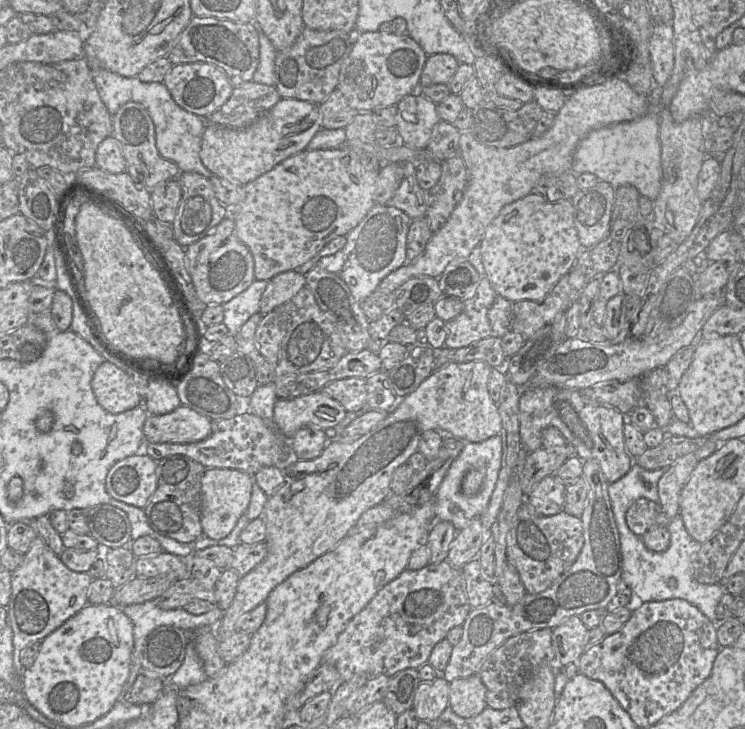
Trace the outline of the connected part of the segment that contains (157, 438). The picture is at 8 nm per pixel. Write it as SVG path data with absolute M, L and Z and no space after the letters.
M182 404L167 414L148 415L144 422L144 440L149 443L188 444L206 439L213 422Z

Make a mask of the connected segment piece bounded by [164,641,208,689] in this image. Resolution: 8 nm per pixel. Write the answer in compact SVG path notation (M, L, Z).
M189 641L186 645L186 653L182 665L171 677L164 680L164 689L183 689L190 685L201 683L207 678L202 660L197 654L194 643Z

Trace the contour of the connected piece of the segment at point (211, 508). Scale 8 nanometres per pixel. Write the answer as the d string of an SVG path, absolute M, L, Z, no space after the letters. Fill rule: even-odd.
M207 468L201 486L201 525L203 534L213 540L227 537L246 512L251 499L253 475L237 469Z

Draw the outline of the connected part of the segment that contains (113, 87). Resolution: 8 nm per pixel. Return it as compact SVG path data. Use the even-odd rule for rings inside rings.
M94 68L93 74L99 96L112 117L127 102L141 103L153 121L156 147L163 158L176 163L180 172L196 172L207 178L216 176L204 166L200 158L206 120L180 107L164 82L143 82L137 76L125 77L102 68Z

